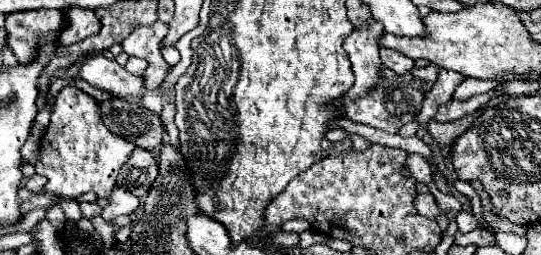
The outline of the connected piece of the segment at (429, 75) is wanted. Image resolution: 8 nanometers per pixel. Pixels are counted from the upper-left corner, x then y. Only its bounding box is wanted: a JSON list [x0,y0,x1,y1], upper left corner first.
[413,64,437,88]

